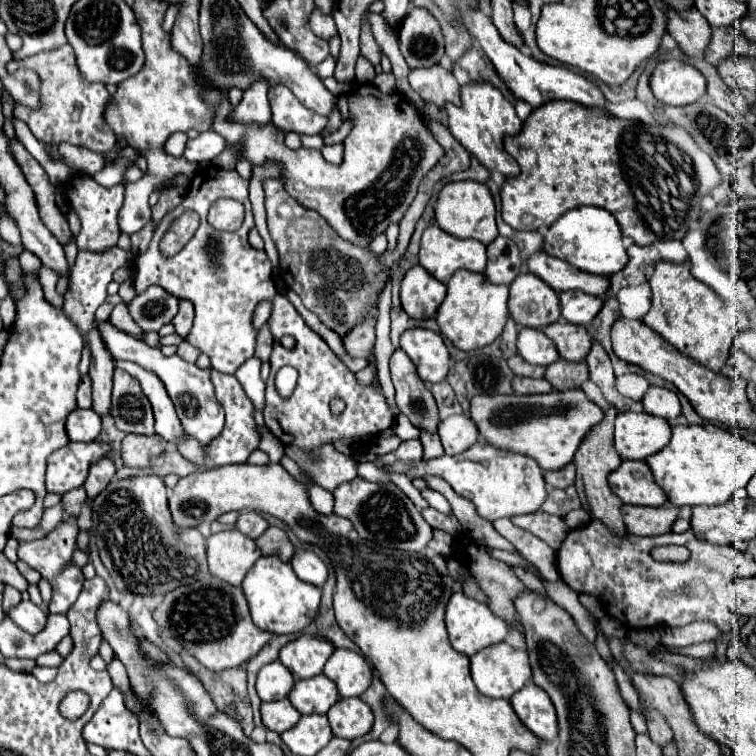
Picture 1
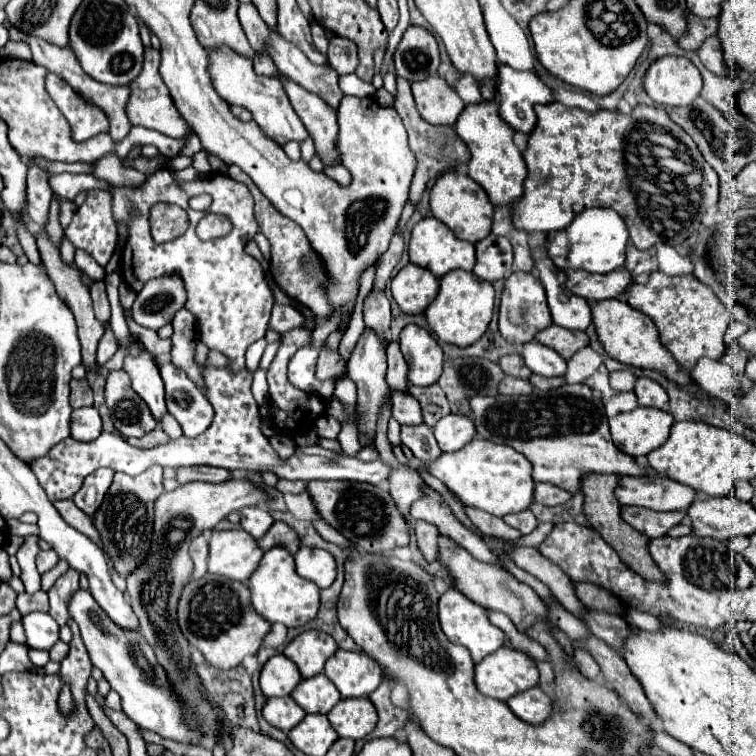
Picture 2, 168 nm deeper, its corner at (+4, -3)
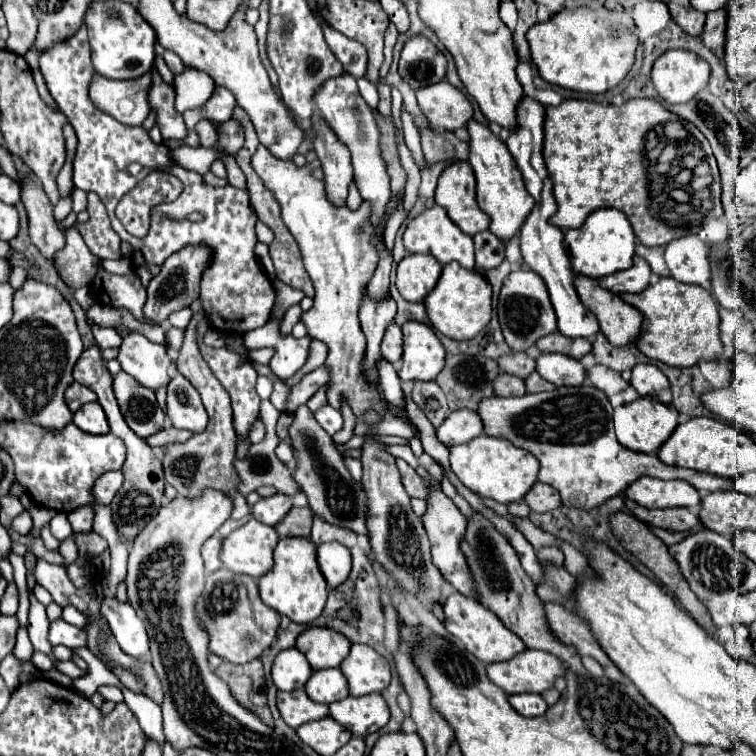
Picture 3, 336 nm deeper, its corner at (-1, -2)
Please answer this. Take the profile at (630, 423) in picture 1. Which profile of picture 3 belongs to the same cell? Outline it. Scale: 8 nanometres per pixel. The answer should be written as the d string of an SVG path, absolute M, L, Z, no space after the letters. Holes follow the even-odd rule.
M640 396L634 402L614 408L614 428L616 428L618 442L634 452L650 454L650 452L658 450L670 438L670 434L674 432L676 426L678 426L678 412L674 410L674 406L662 404L656 398Z

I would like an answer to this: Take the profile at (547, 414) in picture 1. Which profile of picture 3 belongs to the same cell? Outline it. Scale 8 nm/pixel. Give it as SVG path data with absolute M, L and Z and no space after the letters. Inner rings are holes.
M562 386L552 392L524 394L520 398L492 396L480 402L478 414L486 424L484 434L508 438L514 446L524 448L538 458L538 480L556 488L562 504L568 508L592 510L626 492L626 488L640 476L654 476L660 480L678 478L704 492L734 488L732 478L714 478L712 474L698 474L696 470L666 466L654 454L640 454L624 448L614 434L612 406L606 394L594 386Z

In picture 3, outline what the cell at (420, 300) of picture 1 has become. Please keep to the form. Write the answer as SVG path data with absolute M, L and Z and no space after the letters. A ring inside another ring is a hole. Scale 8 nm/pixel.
M408 254L400 260L396 272L396 288L412 302L422 302L426 294L436 286L442 266L430 258L430 254Z

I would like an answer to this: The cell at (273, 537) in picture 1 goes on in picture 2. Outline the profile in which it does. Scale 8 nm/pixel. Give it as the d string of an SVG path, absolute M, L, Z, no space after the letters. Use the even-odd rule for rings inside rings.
M275 521L273 527L257 541L257 545L263 551L269 551L273 547L285 547L291 555L295 555L297 549L299 549L299 537L289 525L281 523L281 521Z

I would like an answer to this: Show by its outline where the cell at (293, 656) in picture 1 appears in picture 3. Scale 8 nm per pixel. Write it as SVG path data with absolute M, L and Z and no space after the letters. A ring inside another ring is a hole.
M312 626L296 640L296 648L306 654L314 670L340 666L340 662L348 656L350 646L352 642L344 634L326 626Z

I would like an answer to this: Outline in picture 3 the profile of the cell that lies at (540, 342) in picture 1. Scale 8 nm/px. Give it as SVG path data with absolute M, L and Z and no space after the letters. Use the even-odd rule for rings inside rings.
M540 354L536 358L536 372L554 386L582 386L586 368L580 360L562 354Z

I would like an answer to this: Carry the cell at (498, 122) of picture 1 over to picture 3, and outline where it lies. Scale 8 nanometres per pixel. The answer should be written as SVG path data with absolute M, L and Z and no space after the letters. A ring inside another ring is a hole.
M476 120L468 122L468 132L470 132L470 156L468 162L476 174L476 202L482 212L490 216L490 232L502 242L512 240L518 232L522 222L528 218L530 210L534 208L534 198L524 188L522 174L516 168L516 162L512 154L508 152L506 144L500 142L486 126L478 124Z

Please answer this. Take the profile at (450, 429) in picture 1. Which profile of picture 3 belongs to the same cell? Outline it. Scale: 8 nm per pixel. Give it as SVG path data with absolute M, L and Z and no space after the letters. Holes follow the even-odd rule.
M460 408L460 410L450 412L450 416L436 430L436 436L446 446L466 444L480 434L482 434L482 420L480 420L478 412L468 410L468 408Z

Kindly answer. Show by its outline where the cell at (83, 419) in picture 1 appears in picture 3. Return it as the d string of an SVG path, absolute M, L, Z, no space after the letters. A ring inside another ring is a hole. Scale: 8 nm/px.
M98 402L80 406L74 412L74 424L88 434L106 434L108 432L108 420L106 420L102 406L98 406Z

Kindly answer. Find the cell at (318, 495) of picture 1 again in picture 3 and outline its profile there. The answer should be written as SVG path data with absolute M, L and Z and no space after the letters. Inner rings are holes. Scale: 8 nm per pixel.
M280 442L280 444L278 444L278 448L275 449L275 453L292 473L295 466L295 454L292 452L290 444L288 444L288 442Z

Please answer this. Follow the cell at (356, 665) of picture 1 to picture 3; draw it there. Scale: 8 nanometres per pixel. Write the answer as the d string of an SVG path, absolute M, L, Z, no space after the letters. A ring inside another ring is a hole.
M352 644L352 650L340 664L340 670L348 680L352 696L382 692L390 684L388 660L366 644Z

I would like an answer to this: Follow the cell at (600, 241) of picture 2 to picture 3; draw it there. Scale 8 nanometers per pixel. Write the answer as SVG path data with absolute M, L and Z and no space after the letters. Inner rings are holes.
M600 208L588 216L582 228L566 232L566 246L572 254L572 268L590 278L602 278L632 266L636 236L628 218L616 208Z

